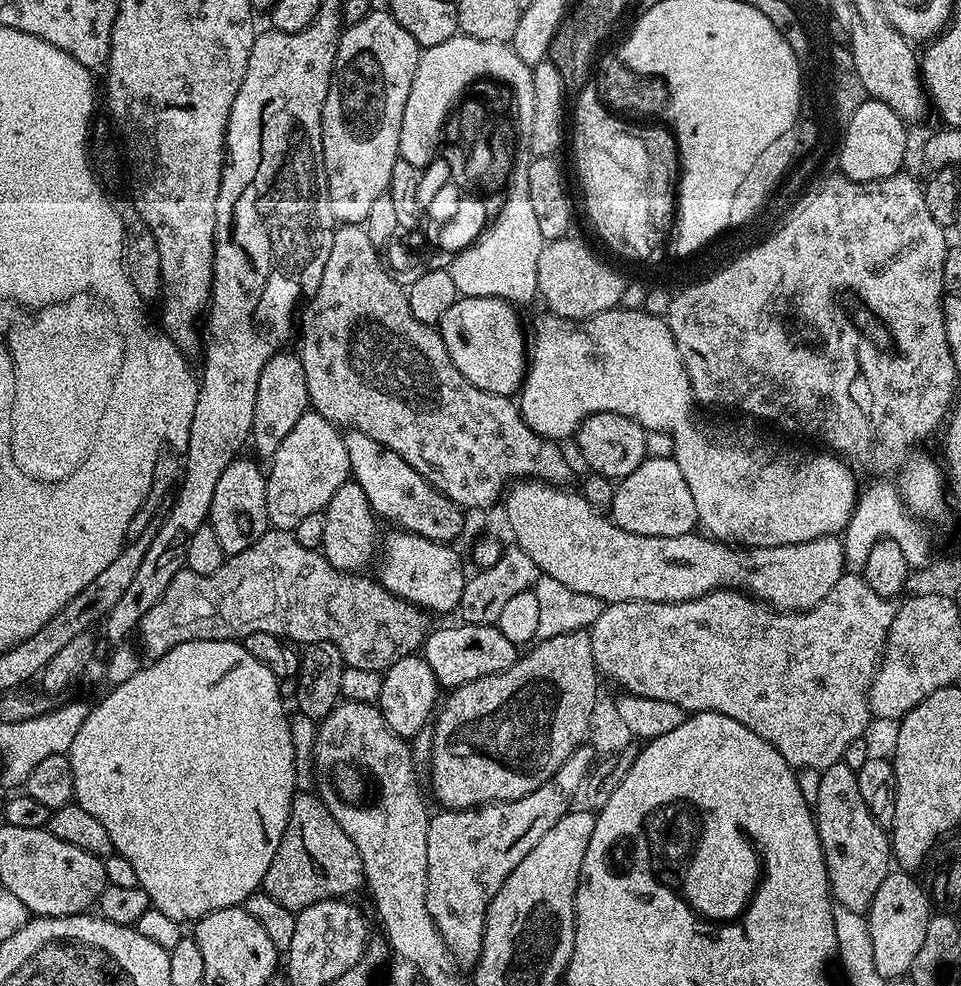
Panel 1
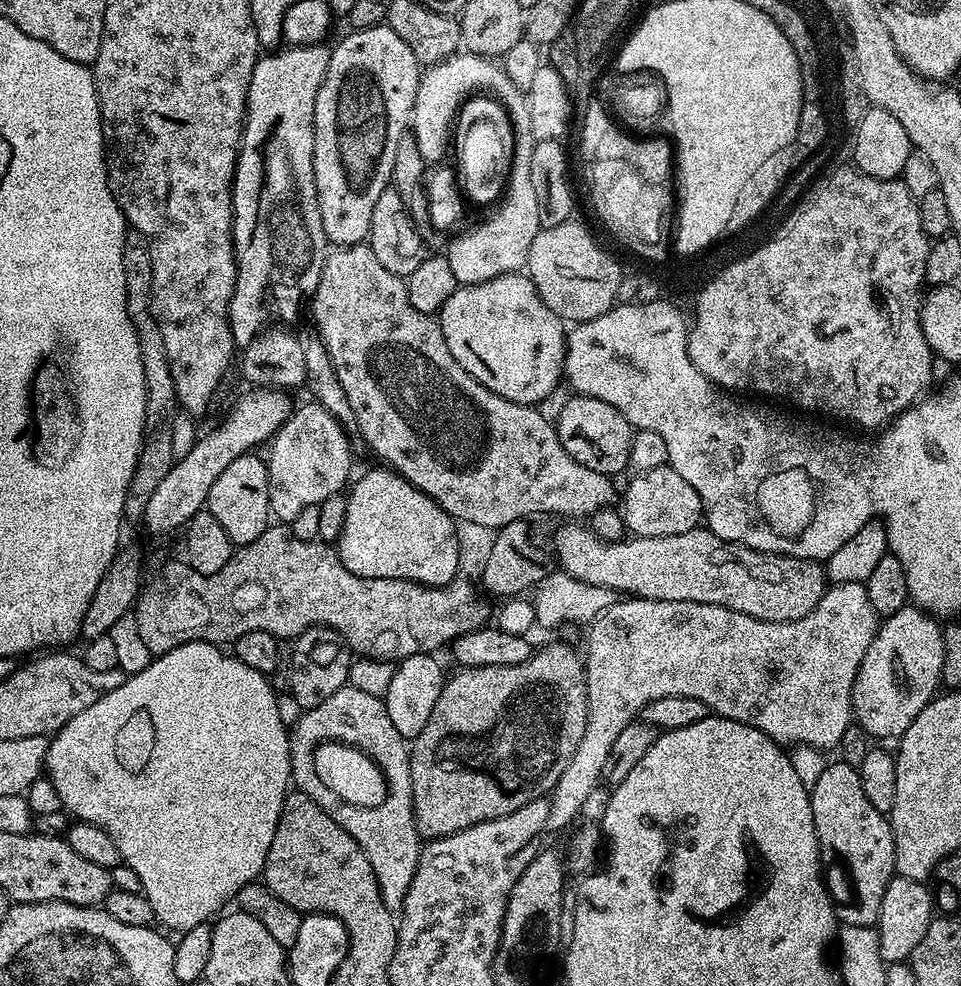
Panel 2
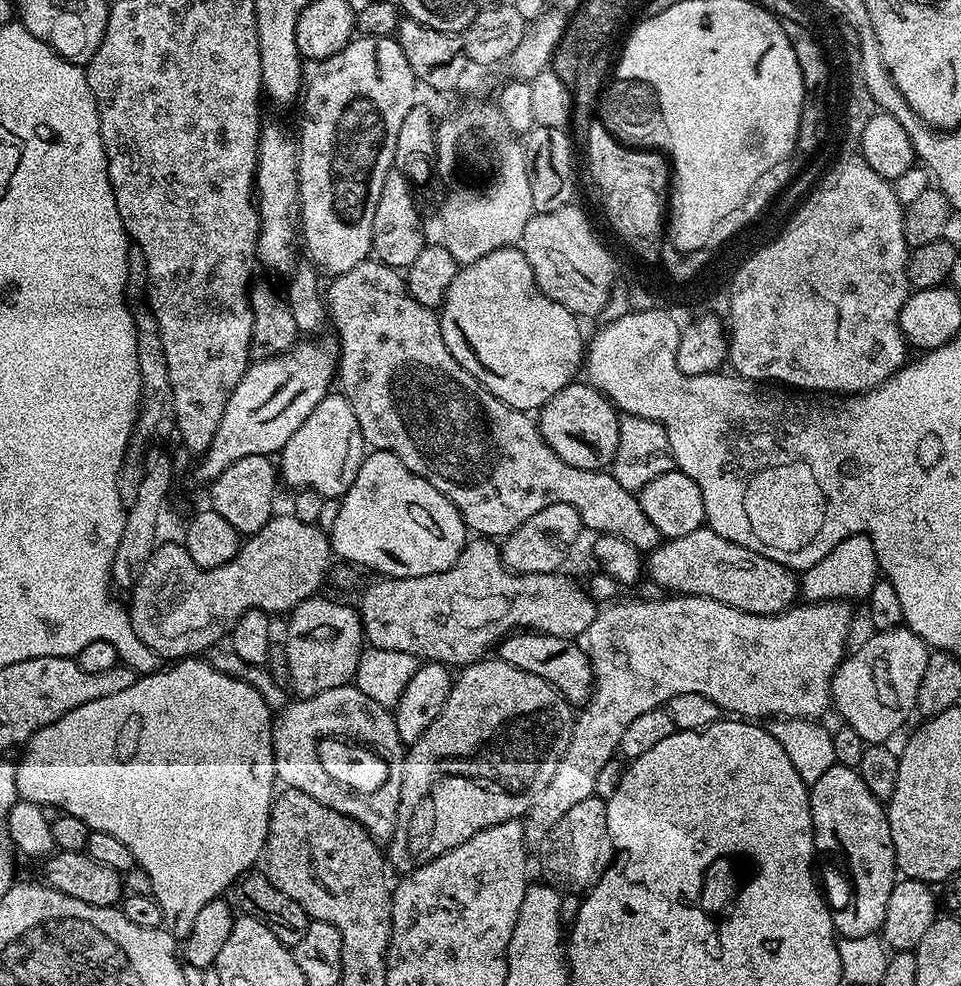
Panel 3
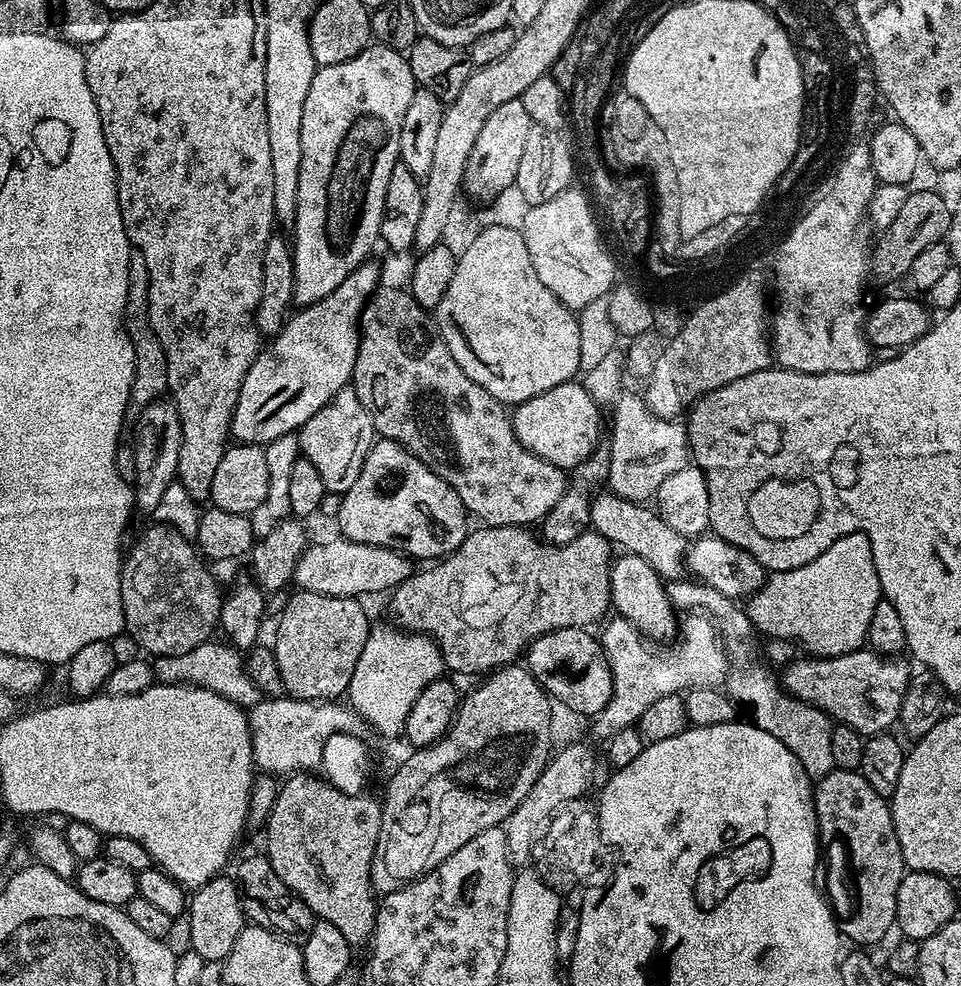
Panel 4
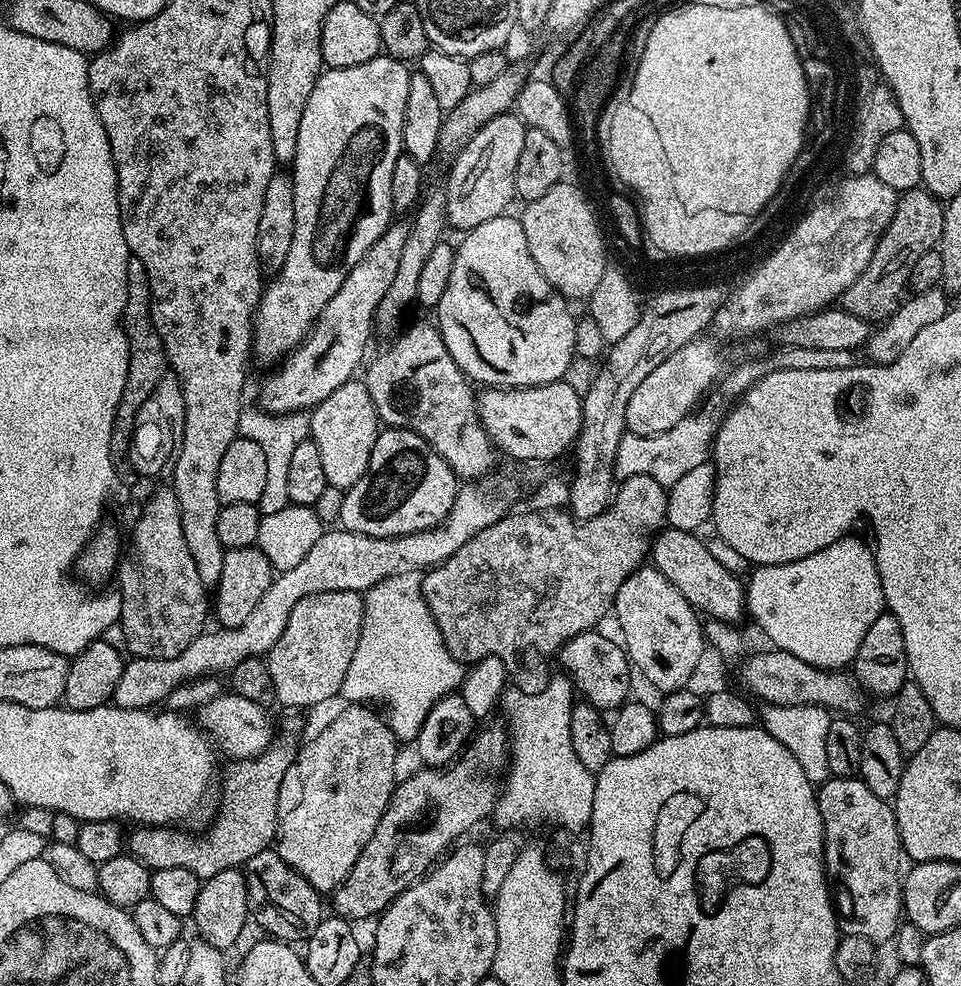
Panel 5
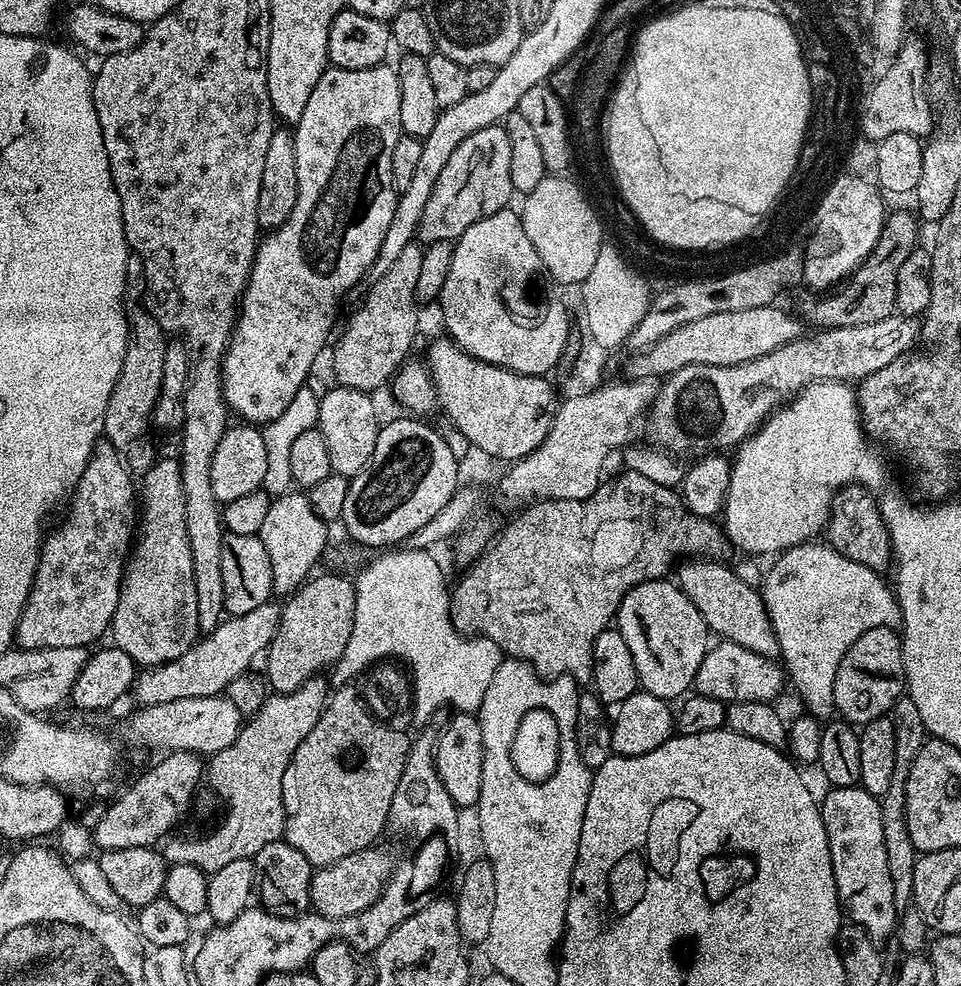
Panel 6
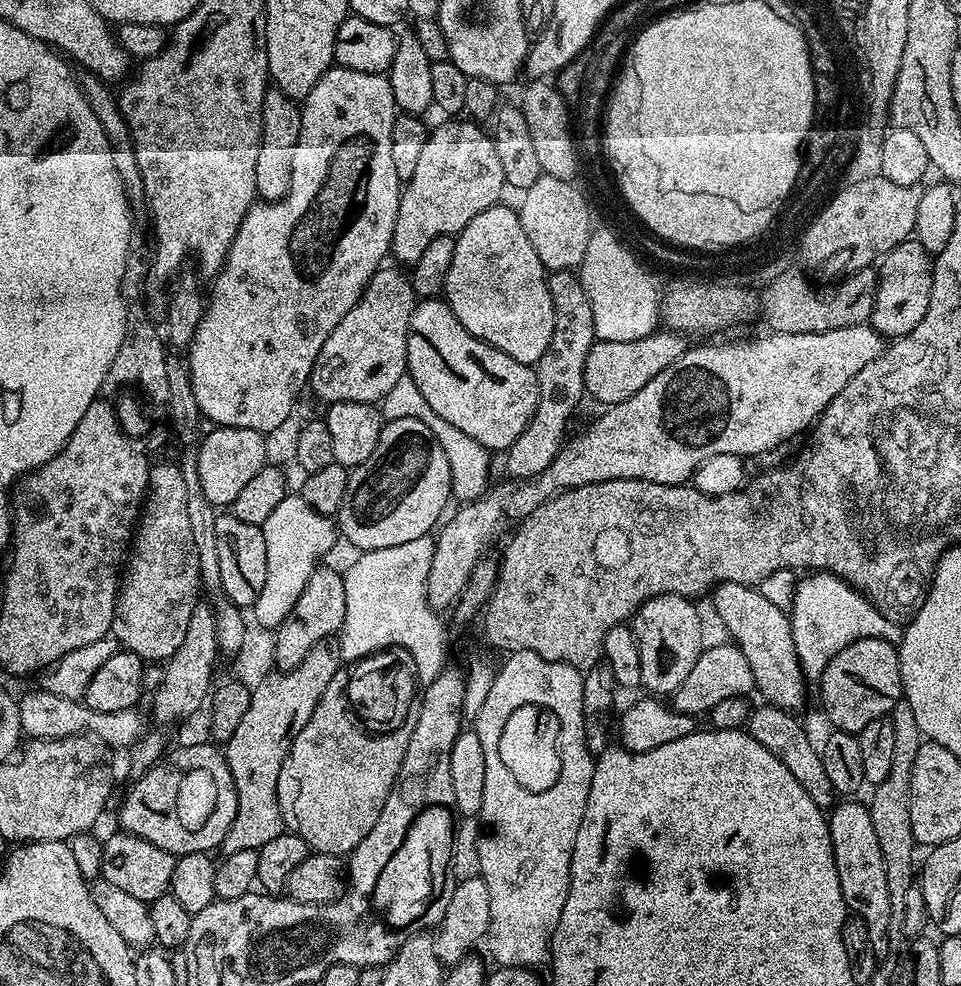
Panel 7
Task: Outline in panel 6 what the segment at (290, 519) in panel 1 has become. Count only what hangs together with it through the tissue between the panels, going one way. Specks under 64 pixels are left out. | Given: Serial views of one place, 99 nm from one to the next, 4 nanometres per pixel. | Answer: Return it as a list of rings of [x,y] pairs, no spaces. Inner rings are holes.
[[[332,386],[328,393],[321,395],[318,410],[318,427],[322,438],[326,438],[326,447],[330,450],[330,466],[337,476],[357,476],[370,462],[370,454],[374,454],[374,442],[378,442],[378,434],[382,430],[381,421],[376,421],[376,404],[373,397],[362,390]]]

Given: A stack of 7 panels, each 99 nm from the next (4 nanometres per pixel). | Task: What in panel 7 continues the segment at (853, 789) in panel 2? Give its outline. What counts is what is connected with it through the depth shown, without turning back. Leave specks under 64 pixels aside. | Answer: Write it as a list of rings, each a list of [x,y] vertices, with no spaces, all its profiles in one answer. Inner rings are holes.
[[[848,798],[837,803],[827,817],[830,842],[834,846],[834,862],[838,866],[838,882],[842,886],[844,905],[853,916],[860,916],[869,927],[870,942],[877,957],[888,953],[888,927],[894,924],[890,914],[890,890],[886,887],[886,866],[882,846],[878,846],[878,834],[870,818],[868,804]]]

